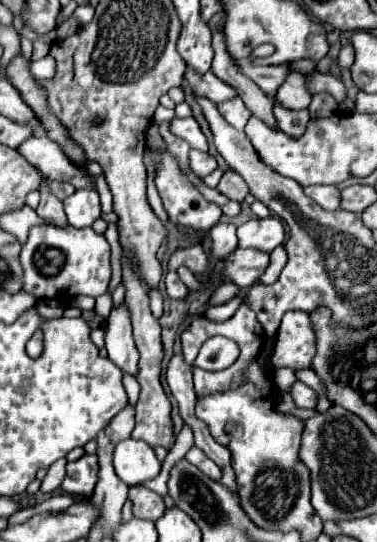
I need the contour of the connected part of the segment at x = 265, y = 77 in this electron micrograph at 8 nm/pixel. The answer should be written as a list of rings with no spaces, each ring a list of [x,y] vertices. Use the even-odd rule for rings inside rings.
[[[237,60],[241,72],[245,76],[249,76],[255,84],[259,84],[259,88],[263,92],[267,92],[269,96],[273,96],[277,92],[277,88],[283,84],[283,80],[289,74],[289,68],[285,64],[279,66],[253,66],[249,60]]]

